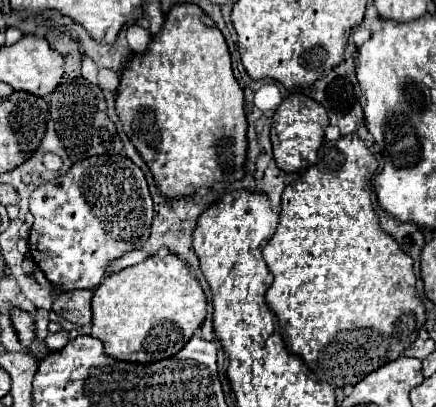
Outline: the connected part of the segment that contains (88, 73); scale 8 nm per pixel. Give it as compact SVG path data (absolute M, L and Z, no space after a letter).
M82 51L82 77L92 83L98 83L96 81L96 63L92 59L88 59L88 55L84 51Z

